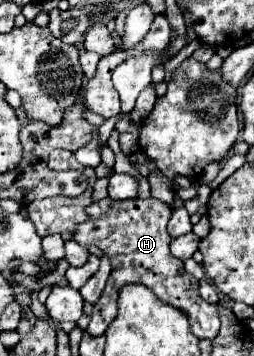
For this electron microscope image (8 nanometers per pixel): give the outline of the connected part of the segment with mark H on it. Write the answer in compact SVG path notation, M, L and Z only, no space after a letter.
M103 198L99 202L93 202L87 208L89 220L79 224L79 232L75 234L75 242L87 246L95 244L97 248L103 248L103 252L111 258L111 276L107 280L107 286L101 294L101 298L93 304L91 322L87 326L87 334L101 336L107 330L107 324L115 318L115 296L117 290L123 284L139 282L145 284L155 292L155 296L175 308L181 308L189 316L191 330L197 338L209 338L213 340L219 332L219 316L215 312L215 306L205 302L199 296L199 280L185 272L183 262L169 252L169 240L167 234L167 222L171 216L171 208L155 198L135 198L135 200L111 200Z

